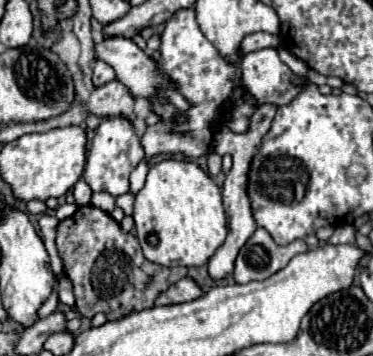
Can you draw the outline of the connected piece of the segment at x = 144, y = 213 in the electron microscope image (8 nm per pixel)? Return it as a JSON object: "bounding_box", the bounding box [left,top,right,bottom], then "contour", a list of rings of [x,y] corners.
{"bounding_box":[132,159,228,267],"contour":[[[166,159],[152,165],[144,189],[136,195],[132,217],[136,223],[136,237],[142,245],[144,257],[164,267],[174,267],[176,261],[182,261],[184,267],[202,267],[216,253],[216,249],[224,245],[224,239],[228,235],[226,213],[222,207],[222,195],[218,185],[196,163],[190,161]]]}

